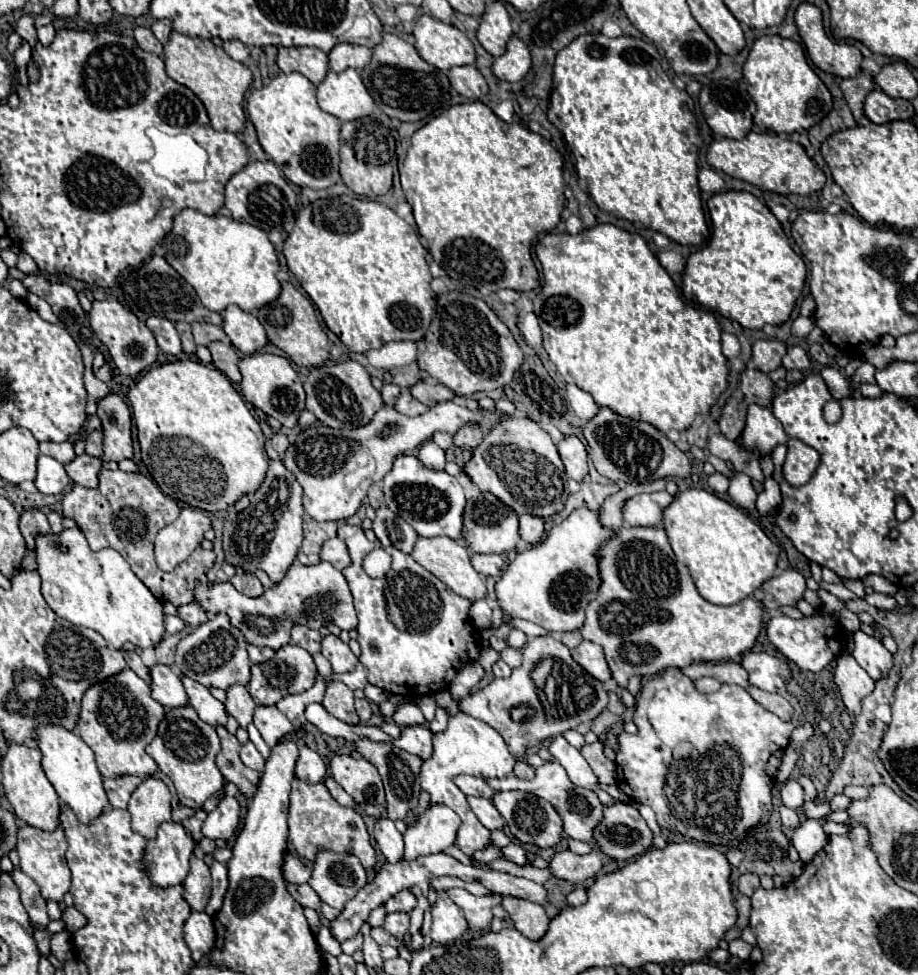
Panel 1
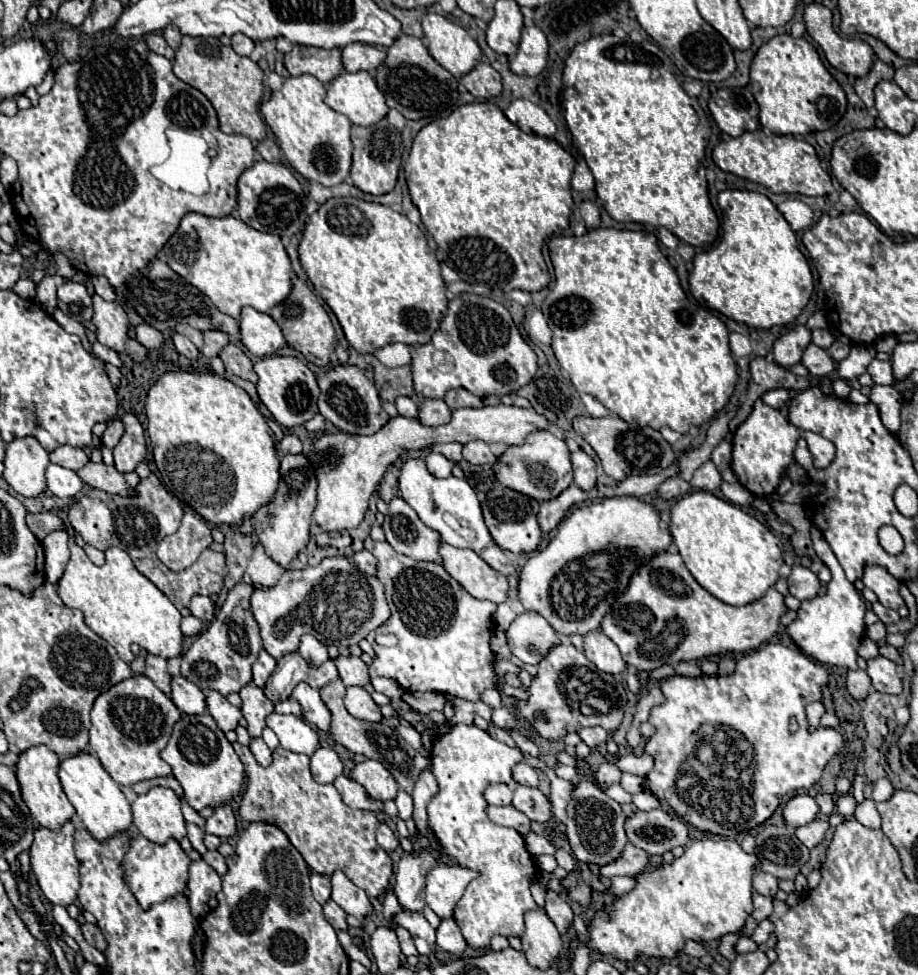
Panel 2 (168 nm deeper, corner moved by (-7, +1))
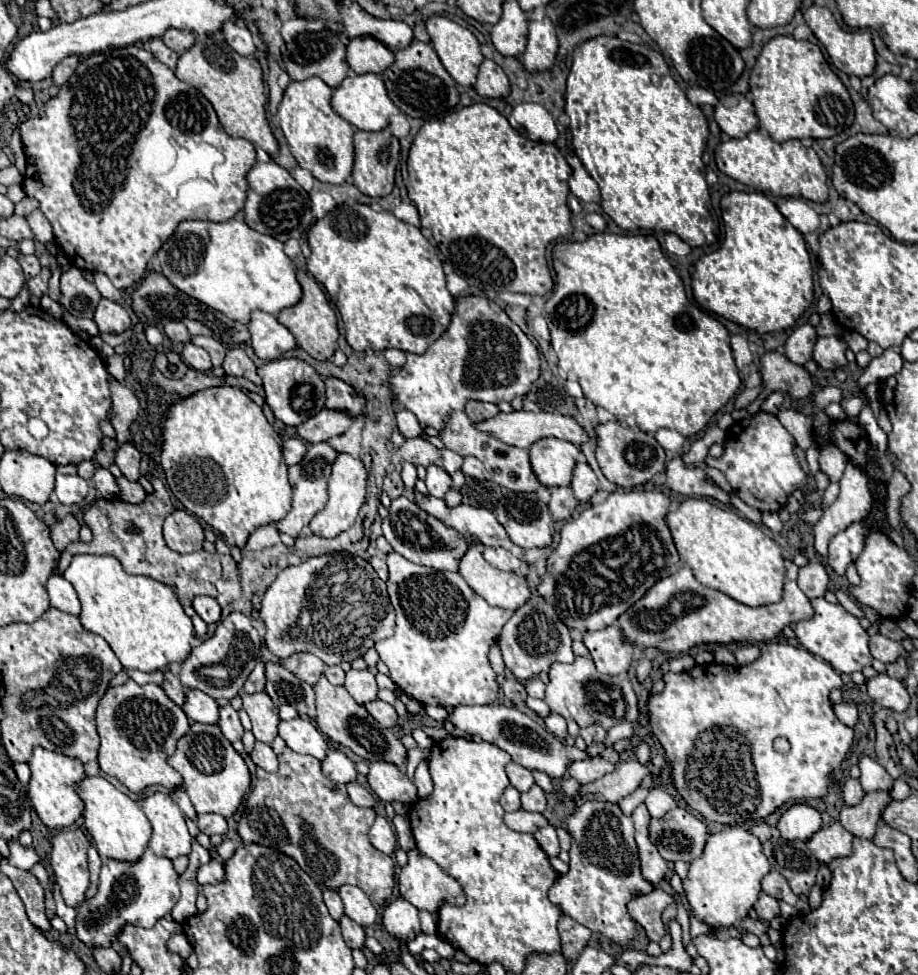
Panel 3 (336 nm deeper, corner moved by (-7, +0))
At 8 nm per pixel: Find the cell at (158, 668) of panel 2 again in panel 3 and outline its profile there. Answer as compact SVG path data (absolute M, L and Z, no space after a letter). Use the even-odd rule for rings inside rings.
M166 670L166 676L164 676L164 682L162 682L162 688L164 688L164 692L168 694L168 698L174 700L178 706L184 704L184 698L186 698L186 694L184 694L184 686L180 684L178 676L172 674L170 670Z

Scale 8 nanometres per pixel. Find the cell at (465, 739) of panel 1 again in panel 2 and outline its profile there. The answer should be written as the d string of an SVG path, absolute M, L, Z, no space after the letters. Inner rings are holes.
M458 723L448 733L434 737L430 771L440 789L428 803L428 825L448 855L456 857L462 867L480 871L480 877L468 883L464 897L454 907L454 919L466 943L474 949L488 947L494 933L504 937L522 935L522 915L528 909L536 909L536 901L530 895L530 881L536 879L538 867L526 851L520 833L494 825L486 817L486 801L482 797L482 791L490 783L506 783L514 789L512 767L520 761L524 761L524 753L518 747L496 741L476 725Z

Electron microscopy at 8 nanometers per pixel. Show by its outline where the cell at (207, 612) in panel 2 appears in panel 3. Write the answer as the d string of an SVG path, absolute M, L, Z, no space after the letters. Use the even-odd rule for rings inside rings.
M198 596L192 602L196 614L206 622L206 624L216 624L220 620L220 604L216 602L216 598L210 596Z

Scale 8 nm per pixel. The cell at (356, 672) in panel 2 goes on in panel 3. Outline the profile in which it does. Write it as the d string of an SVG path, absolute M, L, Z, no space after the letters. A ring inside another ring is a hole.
M350 670L346 672L344 688L352 694L358 704L368 704L378 700L378 684L370 670Z

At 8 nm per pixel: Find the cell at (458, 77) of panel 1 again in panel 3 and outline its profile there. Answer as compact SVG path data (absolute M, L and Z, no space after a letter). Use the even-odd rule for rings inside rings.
M484 60L478 70L478 82L474 90L488 98L506 98L510 94L510 80L494 60Z

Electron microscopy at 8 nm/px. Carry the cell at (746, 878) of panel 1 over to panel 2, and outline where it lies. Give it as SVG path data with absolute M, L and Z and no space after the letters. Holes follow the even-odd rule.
M754 873L752 887L754 887L754 891L758 891L760 895L774 897L776 891L778 891L778 881L776 881L772 875L768 875L768 873Z

